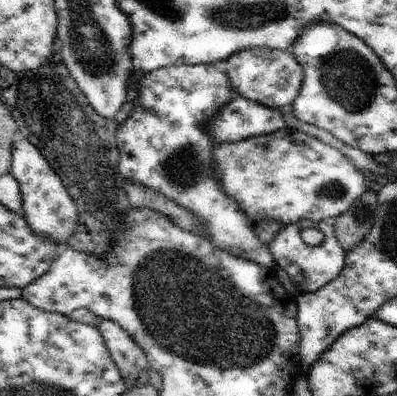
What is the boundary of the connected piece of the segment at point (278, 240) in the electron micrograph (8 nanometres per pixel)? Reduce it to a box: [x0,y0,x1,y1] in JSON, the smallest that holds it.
[266,220,346,294]

